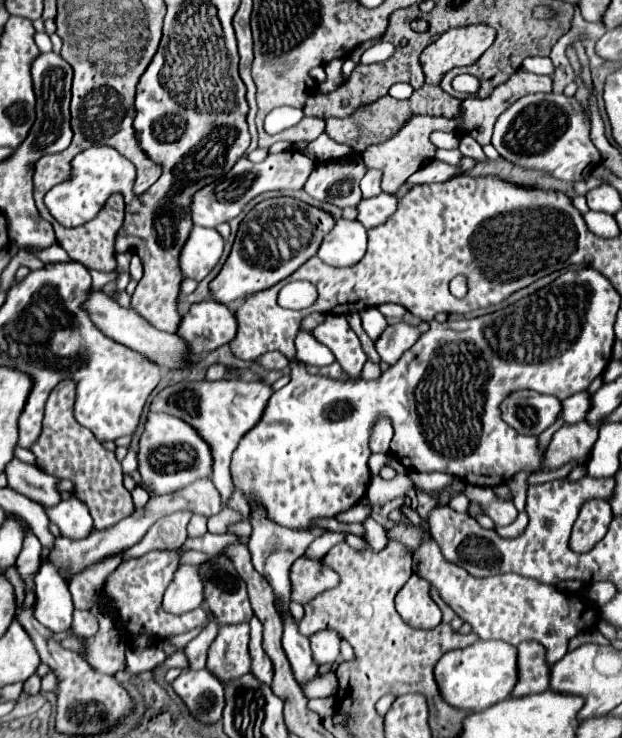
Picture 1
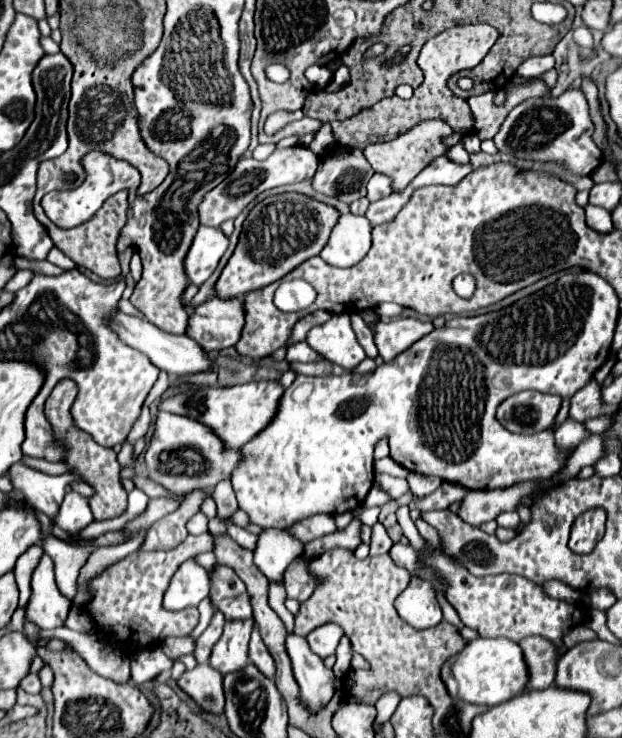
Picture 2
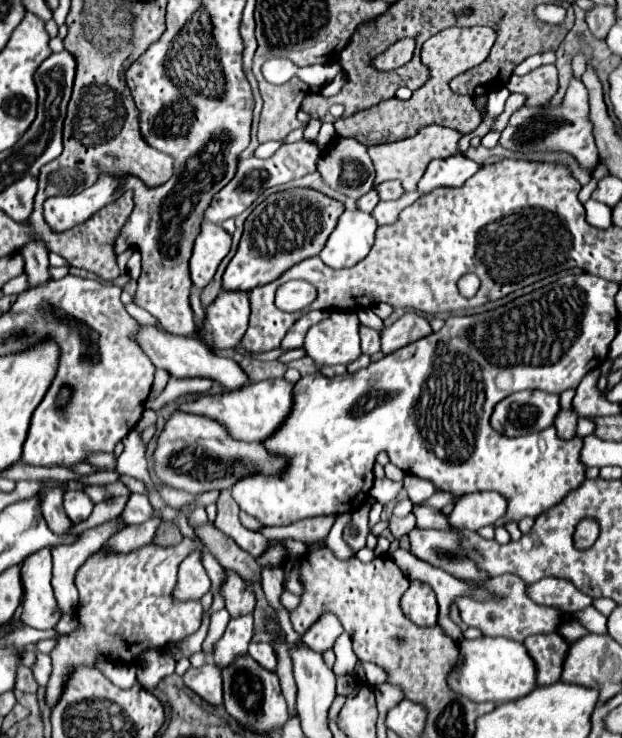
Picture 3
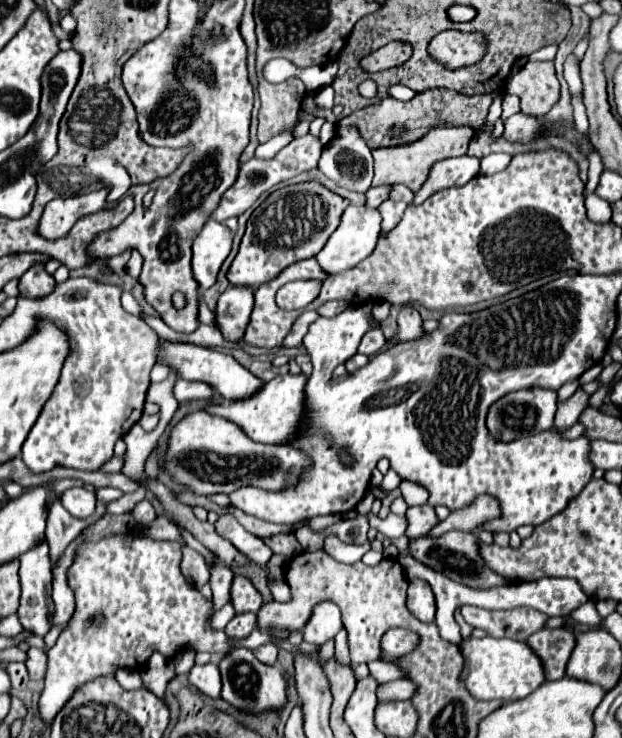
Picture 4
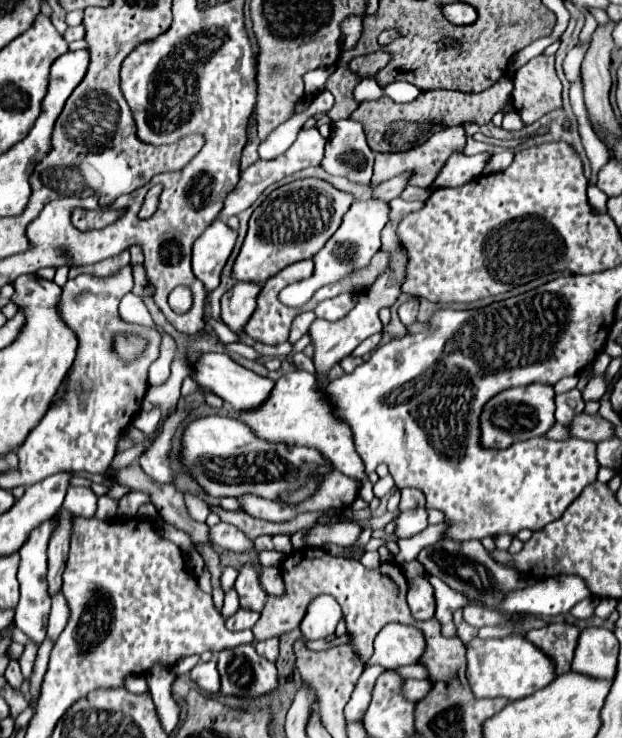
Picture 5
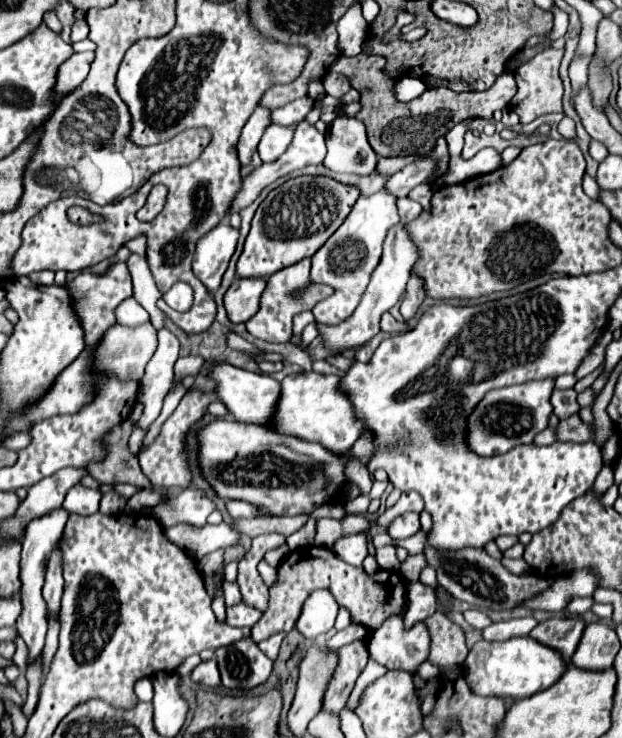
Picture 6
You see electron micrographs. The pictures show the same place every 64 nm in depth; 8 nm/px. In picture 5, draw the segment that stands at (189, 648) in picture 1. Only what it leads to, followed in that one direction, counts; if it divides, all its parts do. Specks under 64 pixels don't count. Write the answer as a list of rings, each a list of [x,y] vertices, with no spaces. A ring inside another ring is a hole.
[[[232,588],[230,592],[226,592],[226,598],[224,598],[224,606],[222,606],[222,610],[220,610],[220,616],[222,616],[224,620],[228,620],[230,616],[236,614],[238,608],[240,608],[240,606],[238,606],[238,596],[236,596],[236,590]]]

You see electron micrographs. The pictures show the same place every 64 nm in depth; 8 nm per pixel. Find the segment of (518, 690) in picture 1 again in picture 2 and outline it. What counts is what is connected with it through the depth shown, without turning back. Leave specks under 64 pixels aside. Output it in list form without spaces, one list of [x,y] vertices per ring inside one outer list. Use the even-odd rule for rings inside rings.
[[[530,636],[528,640],[522,640],[520,648],[528,668],[526,692],[544,690],[552,686],[556,674],[556,660],[558,660],[556,648],[552,648],[548,640],[540,640],[538,636]]]

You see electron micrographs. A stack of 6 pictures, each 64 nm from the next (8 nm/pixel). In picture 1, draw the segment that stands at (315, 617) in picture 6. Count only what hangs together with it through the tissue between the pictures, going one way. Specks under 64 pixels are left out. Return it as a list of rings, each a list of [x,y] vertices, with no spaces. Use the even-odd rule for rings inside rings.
[[[322,630],[310,636],[312,656],[316,664],[332,664],[340,656],[340,636],[334,630]]]

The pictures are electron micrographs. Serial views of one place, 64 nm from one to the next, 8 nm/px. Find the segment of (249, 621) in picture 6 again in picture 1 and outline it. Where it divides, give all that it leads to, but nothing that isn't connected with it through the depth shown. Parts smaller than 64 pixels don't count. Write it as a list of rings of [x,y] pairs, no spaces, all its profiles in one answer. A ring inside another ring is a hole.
[[[246,622],[220,626],[218,636],[208,648],[206,668],[222,684],[236,680],[248,672],[250,668],[248,638],[250,638],[250,626]]]

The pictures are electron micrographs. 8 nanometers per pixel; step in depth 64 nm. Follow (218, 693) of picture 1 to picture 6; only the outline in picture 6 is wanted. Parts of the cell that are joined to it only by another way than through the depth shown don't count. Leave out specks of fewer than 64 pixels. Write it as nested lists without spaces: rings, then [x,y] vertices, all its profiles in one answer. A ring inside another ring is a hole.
[[[216,660],[200,662],[200,664],[192,670],[192,682],[202,684],[202,686],[208,686],[208,688],[218,688],[218,686],[220,686],[220,674],[218,674]]]

